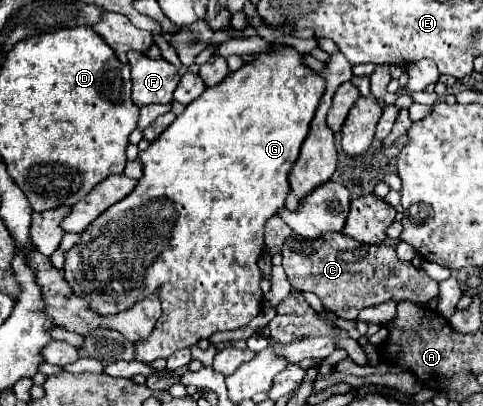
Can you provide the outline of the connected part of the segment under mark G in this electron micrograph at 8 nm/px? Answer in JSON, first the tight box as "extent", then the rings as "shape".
{"extent":[64,44,326,364],"shape":[[[272,44],[274,52],[272,54],[256,54],[256,62],[252,64],[244,64],[240,70],[228,74],[220,86],[212,86],[206,88],[202,92],[200,98],[196,98],[192,104],[186,106],[186,110],[182,112],[182,116],[178,116],[170,128],[166,128],[150,146],[148,150],[140,152],[138,158],[142,162],[142,178],[138,180],[136,188],[118,204],[110,206],[102,216],[98,216],[78,238],[78,242],[66,252],[66,264],[64,264],[64,280],[74,288],[74,294],[78,294],[80,298],[86,298],[88,306],[92,312],[100,314],[100,316],[112,316],[118,314],[130,306],[134,306],[136,302],[140,302],[142,298],[156,294],[162,300],[162,316],[158,318],[158,324],[154,326],[154,330],[150,332],[150,336],[146,340],[138,340],[134,344],[134,358],[138,362],[150,364],[156,358],[168,358],[170,354],[174,354],[180,348],[186,346],[194,346],[198,340],[212,336],[218,330],[238,330],[242,326],[246,326],[254,316],[258,316],[260,312],[260,304],[262,304],[262,290],[260,290],[260,280],[262,280],[262,272],[258,268],[258,258],[264,250],[264,224],[268,218],[272,218],[278,208],[284,206],[286,196],[288,196],[288,172],[294,164],[294,160],[298,158],[300,146],[310,130],[310,122],[314,118],[314,112],[320,104],[320,98],[324,94],[324,86],[326,82],[314,74],[310,68],[304,66],[302,62],[302,54],[296,52],[294,48],[288,46],[280,46],[280,44]]]}

